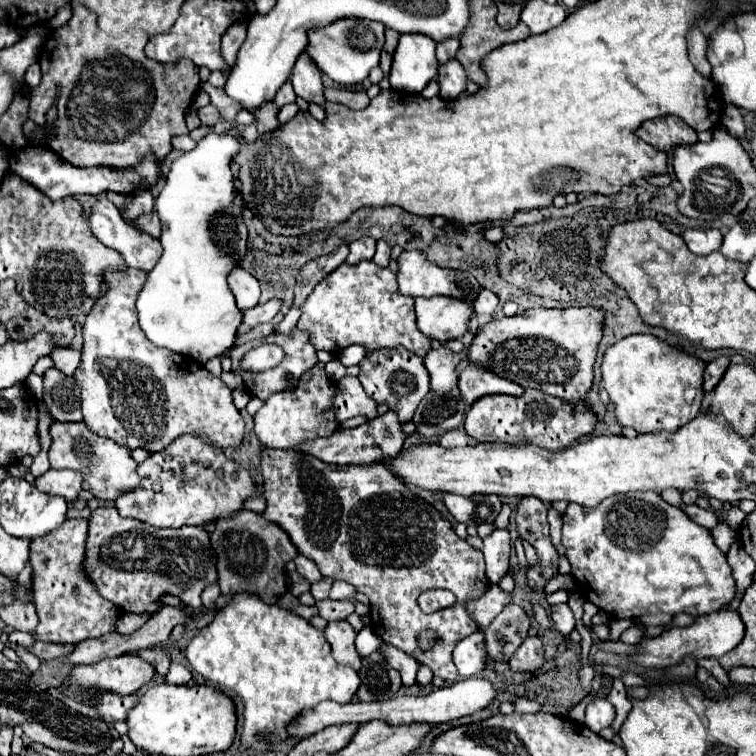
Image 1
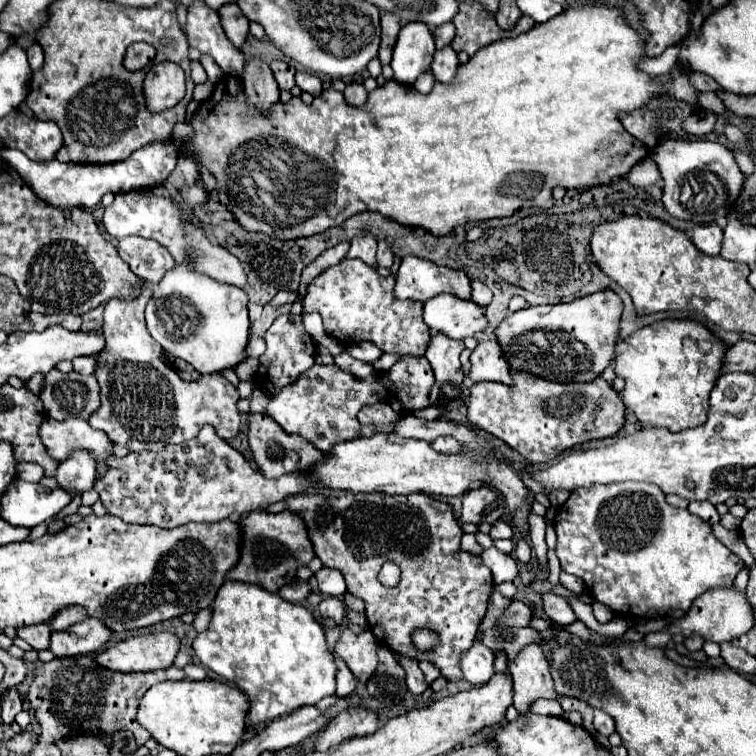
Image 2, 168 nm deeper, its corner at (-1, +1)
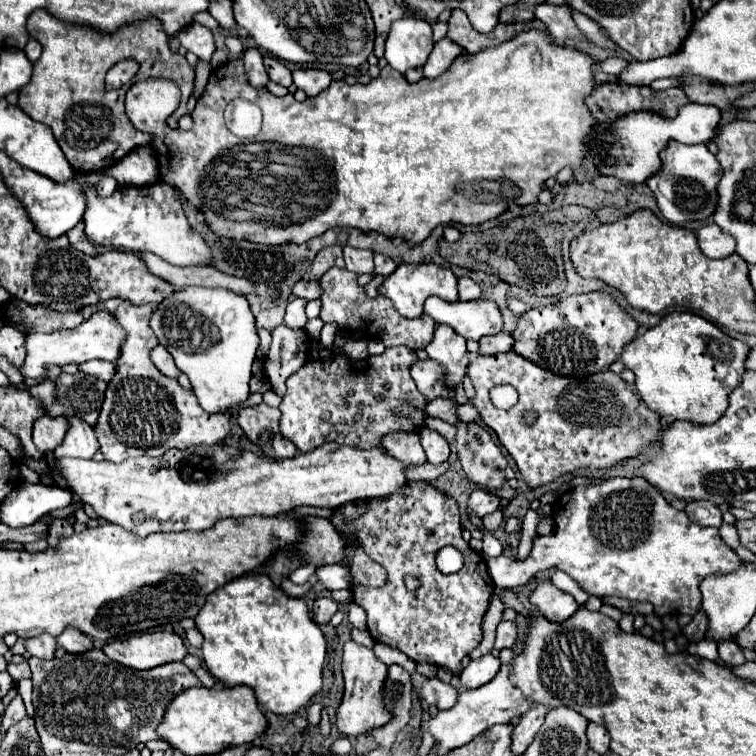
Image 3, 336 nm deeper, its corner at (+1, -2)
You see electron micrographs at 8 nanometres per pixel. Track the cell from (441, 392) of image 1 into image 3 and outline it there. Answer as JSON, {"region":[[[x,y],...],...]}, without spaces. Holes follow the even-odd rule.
{"region":[[[438,325],[434,331],[434,339],[426,347],[426,353],[432,361],[444,367],[444,385],[456,391],[468,369],[466,339],[454,333],[452,327]]]}

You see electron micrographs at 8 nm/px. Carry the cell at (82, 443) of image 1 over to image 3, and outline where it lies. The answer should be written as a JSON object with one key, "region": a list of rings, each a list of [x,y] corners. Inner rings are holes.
{"region":[[[44,415],[38,421],[34,421],[34,445],[38,447],[38,451],[50,453],[64,441],[64,435],[68,433],[68,429],[70,429],[70,423],[66,417]]]}

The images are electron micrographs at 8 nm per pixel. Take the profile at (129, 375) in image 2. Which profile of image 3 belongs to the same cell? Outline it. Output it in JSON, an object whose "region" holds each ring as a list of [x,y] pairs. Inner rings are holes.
{"region":[[[122,301],[114,313],[116,323],[126,331],[126,339],[120,347],[120,357],[116,361],[116,373],[108,381],[104,405],[94,425],[100,451],[104,459],[120,463],[128,457],[160,457],[168,449],[186,449],[192,445],[214,445],[224,443],[230,433],[230,413],[204,413],[196,395],[180,387],[176,379],[164,377],[150,361],[150,351],[158,345],[148,321],[152,315],[152,305],[132,305]]]}

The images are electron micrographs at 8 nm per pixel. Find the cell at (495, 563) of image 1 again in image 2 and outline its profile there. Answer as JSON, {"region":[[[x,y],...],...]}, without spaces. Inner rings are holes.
{"region":[[[496,520],[490,528],[490,536],[492,538],[512,538],[512,528],[504,520]]]}

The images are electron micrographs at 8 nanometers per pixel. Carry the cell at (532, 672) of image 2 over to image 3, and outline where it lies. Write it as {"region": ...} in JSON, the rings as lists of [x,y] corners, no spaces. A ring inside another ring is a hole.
{"region":[[[532,705],[532,709],[526,711],[520,717],[518,725],[512,731],[512,751],[516,755],[522,755],[528,749],[528,745],[532,743],[534,735],[540,729],[540,725],[544,723],[546,713],[548,713],[548,707],[546,705]]]}

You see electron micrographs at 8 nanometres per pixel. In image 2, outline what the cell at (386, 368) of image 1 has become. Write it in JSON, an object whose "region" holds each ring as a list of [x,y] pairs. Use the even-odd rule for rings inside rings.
{"region":[[[404,356],[388,370],[388,376],[394,386],[398,386],[396,396],[406,410],[420,410],[430,406],[428,394],[434,384],[434,372],[424,356]]]}

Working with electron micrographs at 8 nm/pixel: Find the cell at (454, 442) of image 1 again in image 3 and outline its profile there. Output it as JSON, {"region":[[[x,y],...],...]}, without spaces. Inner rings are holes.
{"region":[[[428,427],[420,429],[420,443],[422,443],[424,451],[426,451],[428,463],[432,463],[432,465],[444,463],[448,459],[448,455],[450,455],[448,441],[434,429],[428,429]]]}

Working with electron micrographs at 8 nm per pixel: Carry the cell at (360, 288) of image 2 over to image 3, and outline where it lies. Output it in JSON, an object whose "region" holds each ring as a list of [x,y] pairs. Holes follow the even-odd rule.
{"region":[[[338,267],[328,269],[318,281],[318,285],[322,287],[320,319],[324,323],[336,323],[340,331],[348,331],[348,335],[352,337],[360,335],[364,339],[380,339],[386,347],[404,345],[408,349],[424,349],[432,341],[436,325],[426,313],[416,319],[400,317],[386,297],[378,295],[376,299],[370,299],[364,287],[358,285],[358,275],[354,275],[348,269],[338,269]]]}

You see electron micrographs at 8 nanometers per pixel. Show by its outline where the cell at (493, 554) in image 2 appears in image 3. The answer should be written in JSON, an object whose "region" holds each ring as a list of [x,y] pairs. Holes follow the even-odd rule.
{"region":[[[608,477],[608,479],[600,481],[600,483],[580,485],[580,487],[572,489],[572,491],[564,493],[564,495],[554,503],[554,523],[556,523],[556,531],[554,531],[550,537],[538,537],[538,539],[534,541],[534,549],[532,549],[532,553],[530,553],[528,559],[524,559],[524,561],[514,561],[514,559],[510,559],[510,557],[506,557],[506,555],[498,555],[498,557],[492,557],[492,559],[486,561],[488,573],[490,573],[490,577],[492,577],[492,581],[494,581],[496,587],[500,587],[500,589],[514,589],[514,587],[520,587],[520,585],[526,585],[528,579],[534,577],[538,571],[546,571],[546,569],[556,567],[556,569],[568,573],[574,581],[578,581],[580,587],[582,587],[588,595],[596,595],[596,597],[616,595],[616,597],[622,597],[622,599],[628,599],[628,601],[646,601],[646,603],[652,603],[652,605],[654,605],[654,615],[656,615],[656,617],[664,617],[664,615],[696,615],[698,609],[700,609],[700,589],[698,589],[700,581],[706,579],[706,577],[710,577],[710,575],[726,575],[726,573],[732,573],[732,571],[736,571],[736,569],[742,567],[742,559],[740,559],[730,547],[724,545],[724,541],[722,541],[720,535],[718,535],[718,529],[714,529],[714,527],[700,527],[700,525],[692,523],[684,511],[674,509],[674,507],[662,497],[662,493],[660,493],[656,487],[652,487],[652,485],[650,485],[646,479],[642,479],[642,477],[632,477],[632,479],[626,479],[626,477]]]}

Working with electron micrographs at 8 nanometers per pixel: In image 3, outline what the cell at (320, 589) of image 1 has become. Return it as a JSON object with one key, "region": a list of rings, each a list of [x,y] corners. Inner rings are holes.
{"region":[[[340,563],[318,567],[318,569],[316,569],[316,577],[318,577],[318,581],[320,581],[328,591],[350,589],[350,587],[352,587],[352,575],[350,575],[348,567],[340,565]]]}

